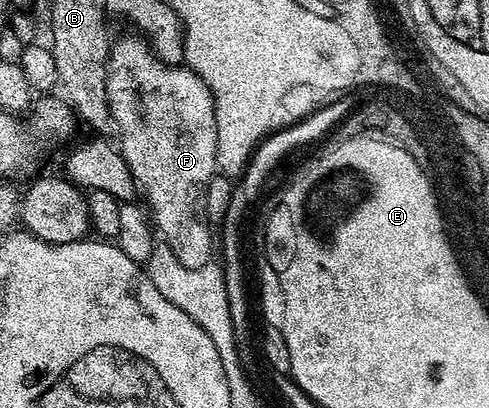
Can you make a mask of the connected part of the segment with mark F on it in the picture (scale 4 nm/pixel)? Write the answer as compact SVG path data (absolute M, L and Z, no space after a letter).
M131 35L111 46L106 75L106 95L109 115L114 129L120 132L118 148L132 172L139 192L148 200L154 229L163 244L170 246L179 263L187 269L198 269L211 262L212 229L205 212L204 196L210 179L217 176L216 148L218 127L216 126L216 104L212 89L193 69L184 65L168 65L157 59L152 46L140 35Z

